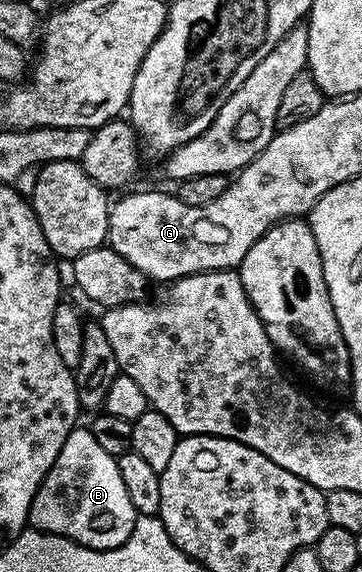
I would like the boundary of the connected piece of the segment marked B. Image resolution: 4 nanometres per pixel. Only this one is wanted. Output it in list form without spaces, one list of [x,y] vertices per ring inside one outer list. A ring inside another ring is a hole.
[[[74,426],[71,434],[67,434],[67,442],[63,442],[63,450],[59,450],[59,458],[55,458],[55,466],[51,466],[35,494],[29,524],[38,532],[50,532],[88,548],[118,548],[131,538],[137,517],[135,506],[131,506],[131,497],[127,495],[127,486],[123,486],[117,457],[107,454],[107,450],[95,442],[88,427]]]

